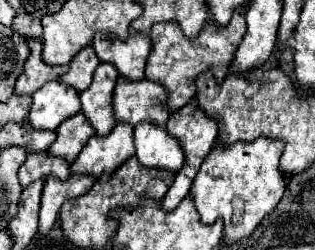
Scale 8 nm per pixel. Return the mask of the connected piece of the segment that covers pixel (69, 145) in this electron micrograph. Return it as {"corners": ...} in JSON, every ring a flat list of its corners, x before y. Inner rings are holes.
{"corners":[[83,112,67,118,67,122,59,124,57,130,57,140,51,144,49,154,51,156,63,156,69,162,73,162,81,148,85,146,85,142,95,134,95,128,87,122,87,118,83,116]]}

